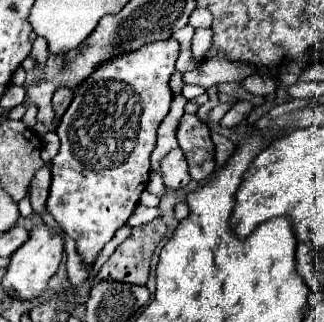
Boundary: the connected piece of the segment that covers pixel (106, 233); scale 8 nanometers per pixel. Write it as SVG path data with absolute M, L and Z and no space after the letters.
M169 38L163 42L145 44L137 52L129 52L111 62L105 62L79 88L75 88L75 98L57 126L61 150L51 162L53 182L47 210L65 230L65 234L77 242L79 256L89 264L97 260L99 250L113 238L115 230L127 222L127 218L139 204L141 192L147 186L151 168L149 156L157 142L157 128L169 114L173 100L169 80L175 72L177 56L179 42L175 38Z

